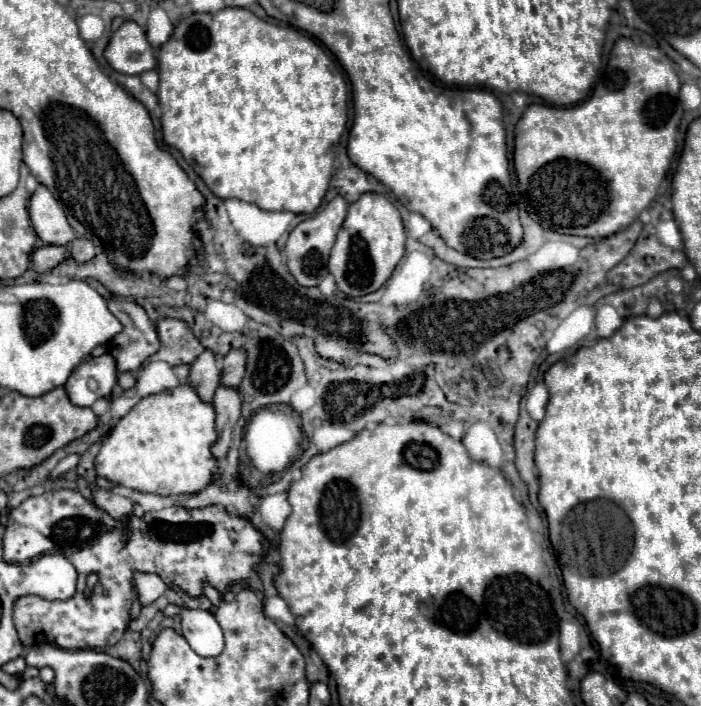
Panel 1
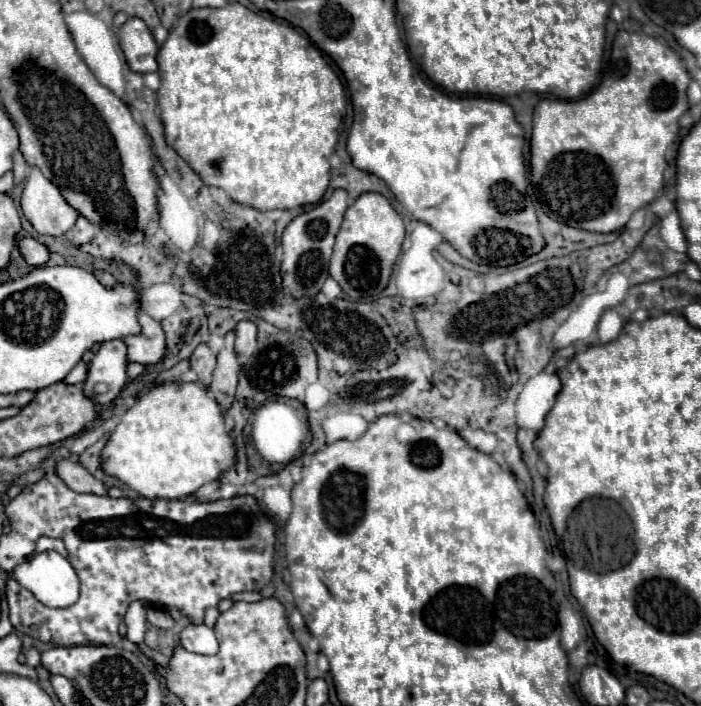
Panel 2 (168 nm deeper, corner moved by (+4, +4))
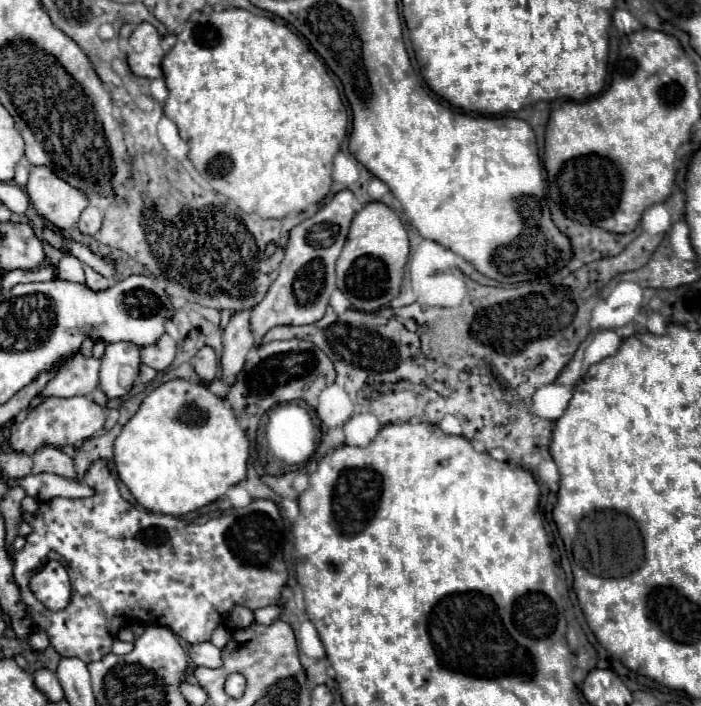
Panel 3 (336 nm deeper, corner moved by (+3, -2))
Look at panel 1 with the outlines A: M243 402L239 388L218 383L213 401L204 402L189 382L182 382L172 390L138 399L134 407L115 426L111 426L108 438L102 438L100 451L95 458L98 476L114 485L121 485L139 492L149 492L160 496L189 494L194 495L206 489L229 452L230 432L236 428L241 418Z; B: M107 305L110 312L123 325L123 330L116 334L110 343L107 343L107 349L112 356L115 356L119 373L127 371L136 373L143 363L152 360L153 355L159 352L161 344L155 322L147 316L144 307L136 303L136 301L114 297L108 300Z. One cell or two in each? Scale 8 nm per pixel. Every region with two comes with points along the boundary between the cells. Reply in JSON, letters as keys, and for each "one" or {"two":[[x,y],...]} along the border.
{"A":{"two":[[211,402],[215,412],[214,429],[217,438],[210,450],[213,456],[220,462]]},"B":"one"}

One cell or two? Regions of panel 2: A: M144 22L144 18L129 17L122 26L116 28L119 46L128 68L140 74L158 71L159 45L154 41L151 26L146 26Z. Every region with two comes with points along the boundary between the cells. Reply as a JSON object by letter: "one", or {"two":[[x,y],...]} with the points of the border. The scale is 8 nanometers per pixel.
{"A":"one"}

